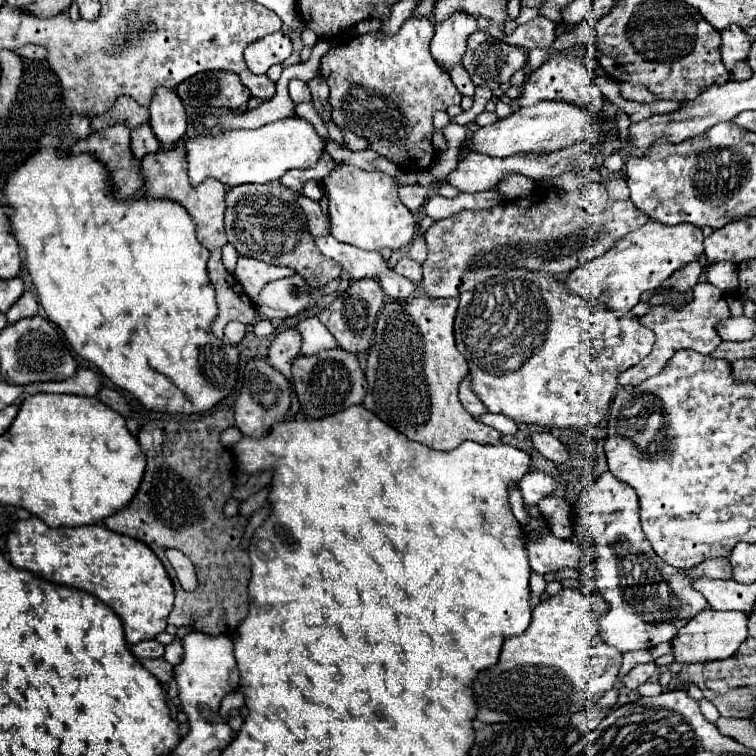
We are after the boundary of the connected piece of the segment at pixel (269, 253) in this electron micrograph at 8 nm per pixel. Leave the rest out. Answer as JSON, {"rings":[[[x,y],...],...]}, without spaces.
{"rings":[[[280,180],[234,186],[226,194],[226,236],[240,256],[252,256],[266,264],[292,266],[312,288],[320,288],[336,280],[342,268],[314,246],[306,218],[296,210],[298,196],[298,192],[284,188]]]}

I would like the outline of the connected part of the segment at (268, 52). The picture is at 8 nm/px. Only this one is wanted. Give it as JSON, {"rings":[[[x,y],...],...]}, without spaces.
{"rings":[[[280,30],[252,42],[244,50],[244,60],[254,74],[266,74],[270,66],[282,64],[290,54],[292,54],[290,36],[284,30]]]}

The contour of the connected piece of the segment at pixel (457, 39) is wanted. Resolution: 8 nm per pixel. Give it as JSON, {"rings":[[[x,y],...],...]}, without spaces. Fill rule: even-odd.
{"rings":[[[456,12],[454,18],[444,24],[436,24],[430,52],[446,72],[450,72],[454,66],[462,66],[466,40],[474,30],[478,30],[478,20],[468,18],[464,12]]]}

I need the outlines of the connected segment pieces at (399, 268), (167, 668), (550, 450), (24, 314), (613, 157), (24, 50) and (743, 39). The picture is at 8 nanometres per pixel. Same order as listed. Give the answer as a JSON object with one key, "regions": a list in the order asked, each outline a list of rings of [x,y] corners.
{"regions":[[[[408,254],[394,266],[394,272],[400,274],[400,276],[404,276],[404,278],[408,278],[408,280],[412,280],[414,284],[422,282],[422,266],[416,264],[414,260],[410,260]]],[[[156,658],[156,660],[142,660],[142,664],[146,666],[148,672],[152,672],[160,682],[170,682],[172,678],[172,666],[164,660],[164,658]]],[[[536,432],[534,434],[534,448],[548,460],[556,462],[556,464],[564,464],[566,460],[570,460],[570,452],[568,448],[554,438],[552,434],[544,434],[544,432]]],[[[28,290],[28,292],[24,292],[24,294],[20,296],[20,300],[6,312],[6,318],[8,318],[8,322],[12,324],[12,322],[18,322],[18,320],[28,318],[28,316],[34,316],[34,314],[38,314],[38,302],[36,302],[36,296]]],[[[610,154],[606,160],[604,160],[604,166],[610,174],[618,174],[624,166],[624,158],[620,154]]],[[[22,46],[16,50],[20,58],[30,58],[30,60],[44,60],[44,50],[42,46]]],[[[730,26],[728,30],[722,32],[720,54],[728,72],[732,72],[738,62],[746,60],[748,52],[750,52],[750,38],[744,34],[744,30],[740,30],[738,26]]]]}

